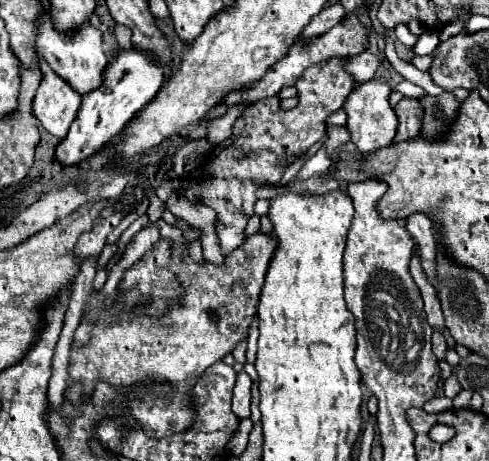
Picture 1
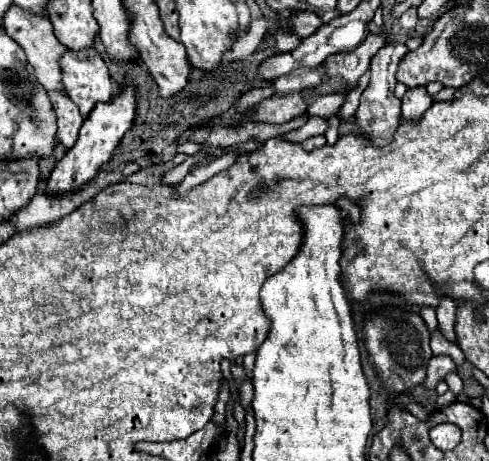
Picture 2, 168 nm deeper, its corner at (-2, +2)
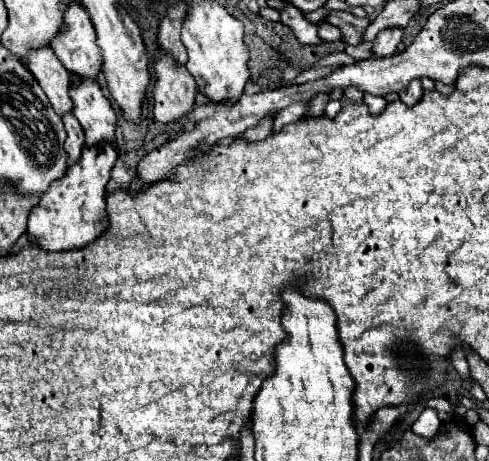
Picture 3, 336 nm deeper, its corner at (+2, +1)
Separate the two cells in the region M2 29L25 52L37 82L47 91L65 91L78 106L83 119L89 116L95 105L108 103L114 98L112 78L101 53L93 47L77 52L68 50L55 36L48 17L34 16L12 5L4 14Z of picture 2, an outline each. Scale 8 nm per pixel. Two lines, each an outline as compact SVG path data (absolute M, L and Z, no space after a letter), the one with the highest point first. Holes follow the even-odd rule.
M12 5L4 14L2 29L25 52L29 68L32 69L37 82L47 91L64 91L60 59L68 49L55 36L49 18L34 16L26 13L26 10L18 9L17 6Z
M89 47L77 52L68 50L60 59L62 81L67 96L75 102L86 119L95 105L114 98L114 86L100 52Z

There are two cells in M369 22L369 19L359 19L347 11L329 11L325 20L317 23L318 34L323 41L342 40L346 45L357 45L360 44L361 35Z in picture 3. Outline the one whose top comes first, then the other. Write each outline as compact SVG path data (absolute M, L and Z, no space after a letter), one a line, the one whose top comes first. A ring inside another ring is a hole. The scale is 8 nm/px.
M329 11L325 17L327 23L341 30L342 43L346 45L357 45L361 42L361 35L369 25L369 19L357 18L347 11Z
M327 20L319 21L317 28L319 37L323 41L336 42L342 40L341 30L327 23Z

